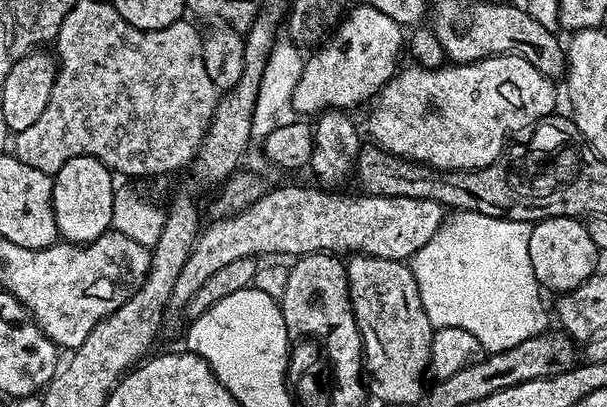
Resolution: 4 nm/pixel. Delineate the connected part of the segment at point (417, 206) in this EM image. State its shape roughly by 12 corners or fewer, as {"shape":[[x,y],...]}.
{"shape":[[270,189],[195,241],[170,309],[259,254],[407,262],[444,206]]}

